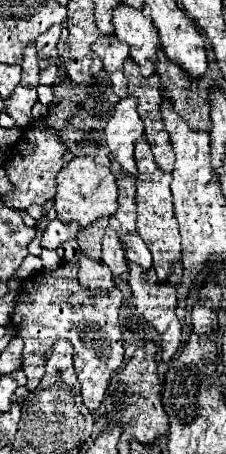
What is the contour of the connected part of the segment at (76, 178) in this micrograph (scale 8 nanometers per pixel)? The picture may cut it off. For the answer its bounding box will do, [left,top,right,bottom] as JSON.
[55,157,117,227]

